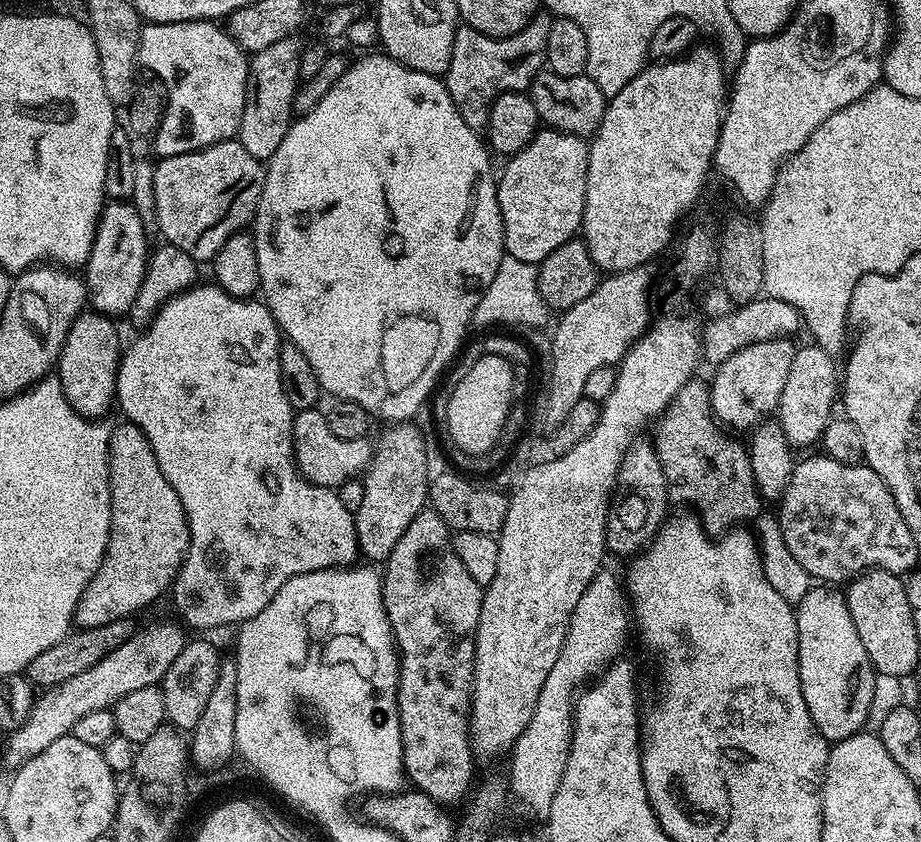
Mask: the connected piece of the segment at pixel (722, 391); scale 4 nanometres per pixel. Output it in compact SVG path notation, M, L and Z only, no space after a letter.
M788 338L754 342L718 365L716 377L710 380L712 415L725 429L752 430L779 409L786 377L790 374L790 362L794 362L797 350L797 345L792 343Z

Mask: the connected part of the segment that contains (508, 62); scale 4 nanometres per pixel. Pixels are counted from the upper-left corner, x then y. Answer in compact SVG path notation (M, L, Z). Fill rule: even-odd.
M537 11L522 31L513 36L487 36L467 26L457 27L454 34L454 54L446 73L448 93L462 114L462 122L477 130L488 127L492 104L507 92L527 93L532 80L546 64L546 38L550 38L553 17L547 11Z

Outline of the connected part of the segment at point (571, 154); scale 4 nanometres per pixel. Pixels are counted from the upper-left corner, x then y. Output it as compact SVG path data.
M545 127L520 152L507 157L504 173L499 173L496 197L502 214L505 253L527 264L539 266L558 246L573 239L581 231L586 202L586 174L588 173L589 141L582 136Z

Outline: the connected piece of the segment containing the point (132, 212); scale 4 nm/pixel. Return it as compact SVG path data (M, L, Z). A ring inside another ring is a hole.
M112 200L105 203L104 208L100 211L100 221L92 243L92 253L88 263L82 269L82 279L88 288L88 304L91 311L101 312L103 316L113 318L127 317L128 311L132 309L134 298L138 298L138 286L142 286L142 278L148 265L150 243L148 244L148 238L144 232L146 232L146 225L142 222L135 204L127 200Z

